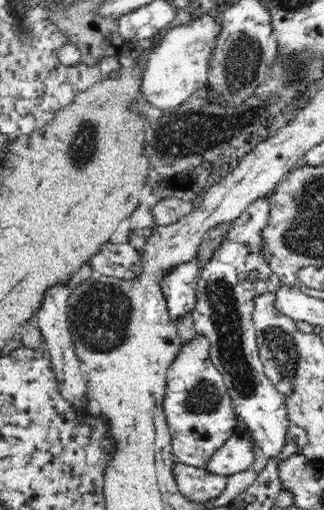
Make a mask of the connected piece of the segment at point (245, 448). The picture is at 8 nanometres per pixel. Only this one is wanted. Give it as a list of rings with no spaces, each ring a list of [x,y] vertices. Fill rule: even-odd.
[[[234,434],[224,446],[214,452],[212,458],[201,467],[212,476],[235,475],[251,468],[254,461],[252,441],[249,434]]]

